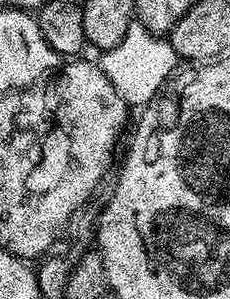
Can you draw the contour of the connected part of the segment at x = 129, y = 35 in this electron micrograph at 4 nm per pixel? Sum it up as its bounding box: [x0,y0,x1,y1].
[99,20,179,108]

